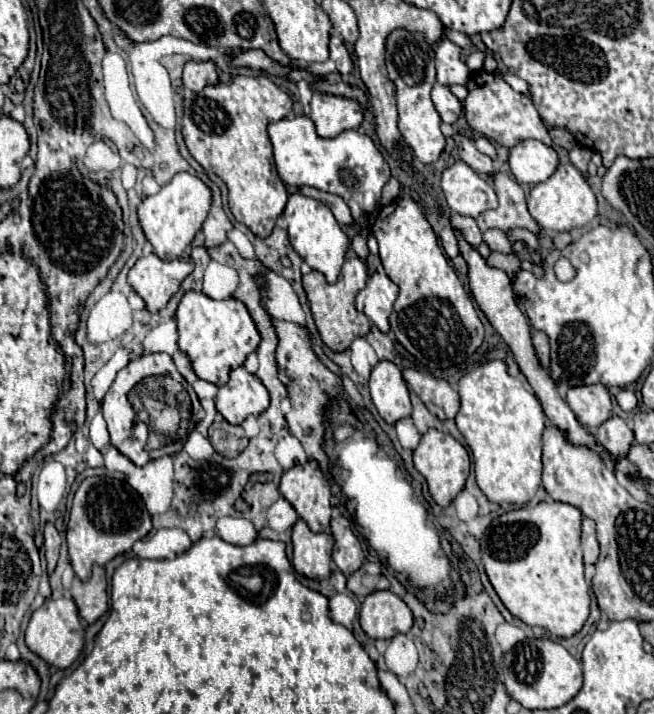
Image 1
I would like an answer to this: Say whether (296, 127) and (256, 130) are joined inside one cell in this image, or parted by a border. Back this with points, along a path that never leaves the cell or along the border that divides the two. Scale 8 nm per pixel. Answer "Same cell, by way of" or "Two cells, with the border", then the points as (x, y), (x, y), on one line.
Two cells, with the border (289, 189), (277, 172), (273, 158), (273, 147), (267, 130), (272, 123), (292, 116)

